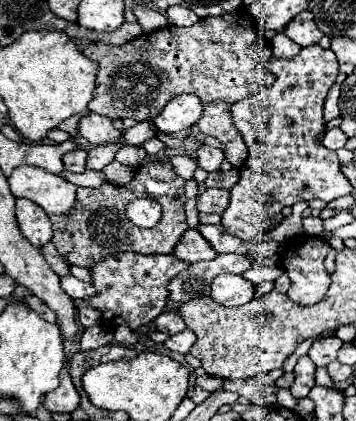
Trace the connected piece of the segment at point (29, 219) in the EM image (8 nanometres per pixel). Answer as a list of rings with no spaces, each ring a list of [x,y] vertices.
[[[16,199],[16,219],[22,235],[36,247],[46,245],[52,239],[52,221],[36,203],[28,199]]]

